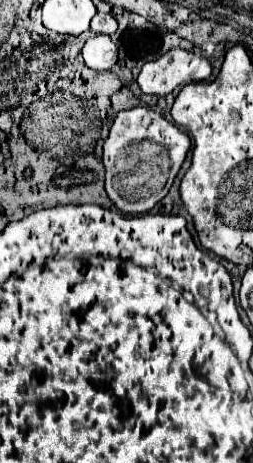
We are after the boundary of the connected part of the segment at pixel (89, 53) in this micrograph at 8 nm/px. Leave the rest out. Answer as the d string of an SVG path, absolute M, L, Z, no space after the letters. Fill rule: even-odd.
M107 34L89 38L85 42L81 54L83 54L85 64L97 72L109 70L117 62L117 46L113 44L113 40Z

